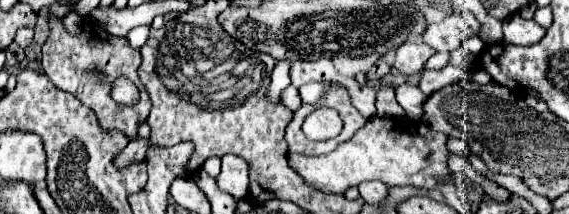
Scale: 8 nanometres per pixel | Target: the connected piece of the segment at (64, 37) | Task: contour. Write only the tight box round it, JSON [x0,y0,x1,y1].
[42,20,152,140]

